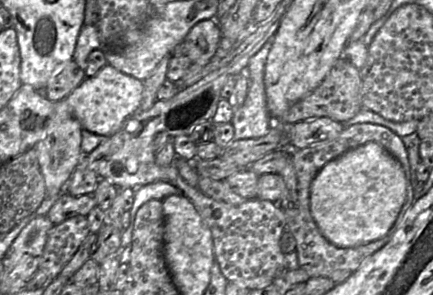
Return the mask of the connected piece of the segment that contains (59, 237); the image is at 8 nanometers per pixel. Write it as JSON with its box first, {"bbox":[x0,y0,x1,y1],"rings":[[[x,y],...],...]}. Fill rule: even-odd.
{"bbox":[39,215,89,279],"rings":[[[83,215],[54,225],[48,232],[39,269],[55,279],[89,234],[87,217]]]}

